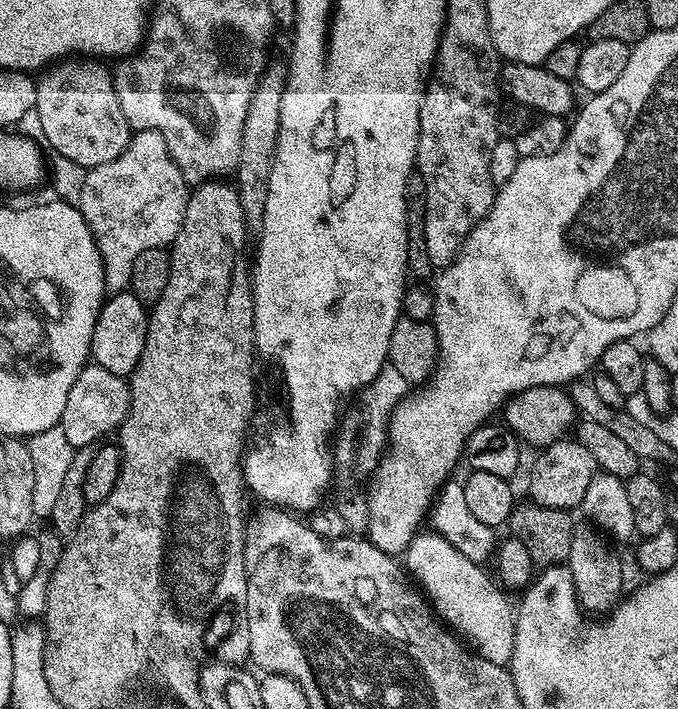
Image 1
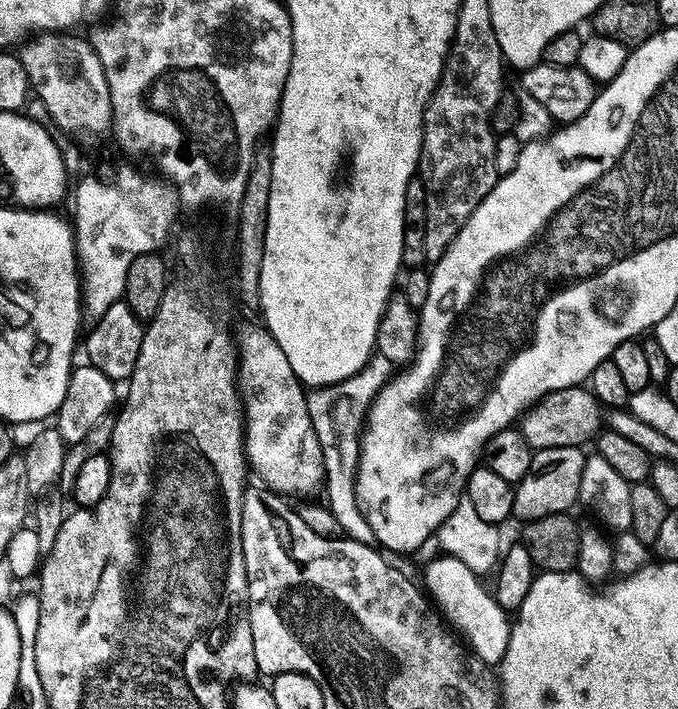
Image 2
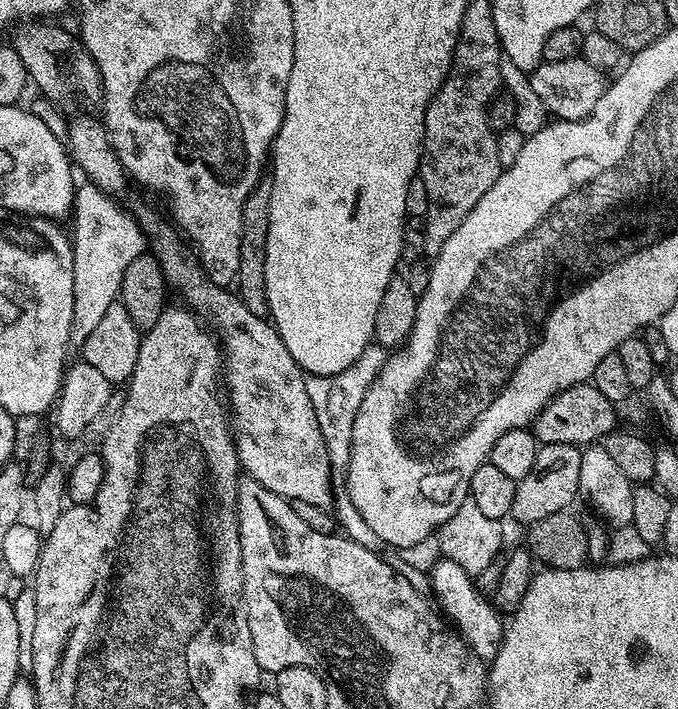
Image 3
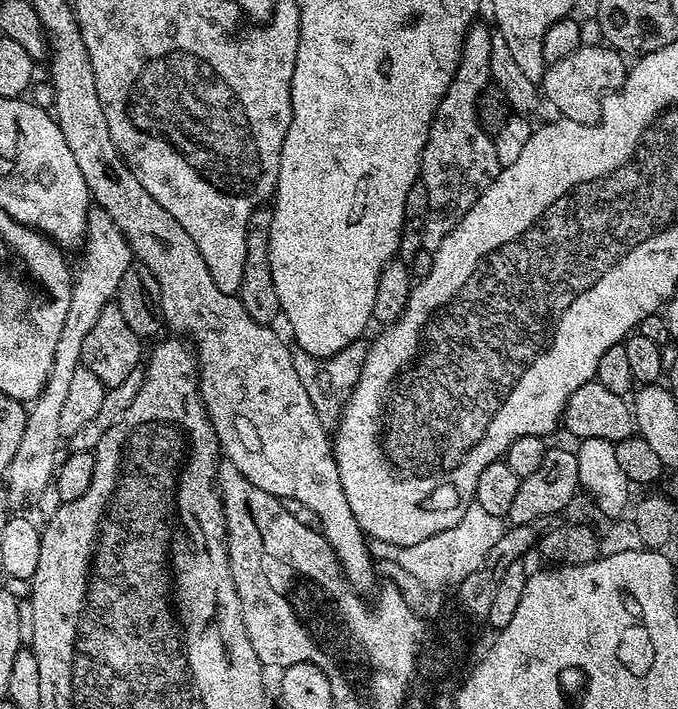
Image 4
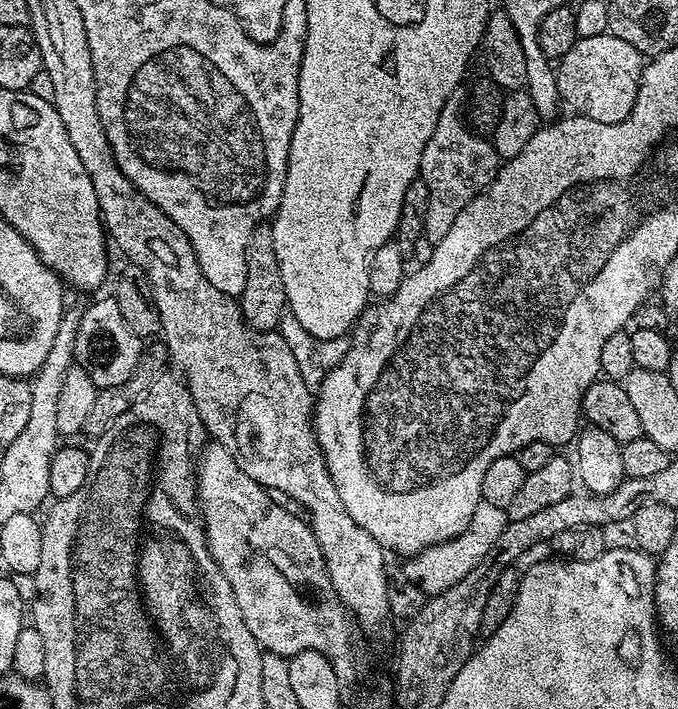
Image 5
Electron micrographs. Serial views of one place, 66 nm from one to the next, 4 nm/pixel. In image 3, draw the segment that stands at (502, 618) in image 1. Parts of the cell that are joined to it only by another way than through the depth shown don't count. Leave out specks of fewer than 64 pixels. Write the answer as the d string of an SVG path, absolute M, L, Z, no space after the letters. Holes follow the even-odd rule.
M439 559L431 568L430 577L439 611L451 621L464 643L481 661L491 662L500 648L500 641L504 638L505 625L502 623L501 613L497 612L489 601L488 604L484 601L487 599L477 590L475 579L452 560Z

